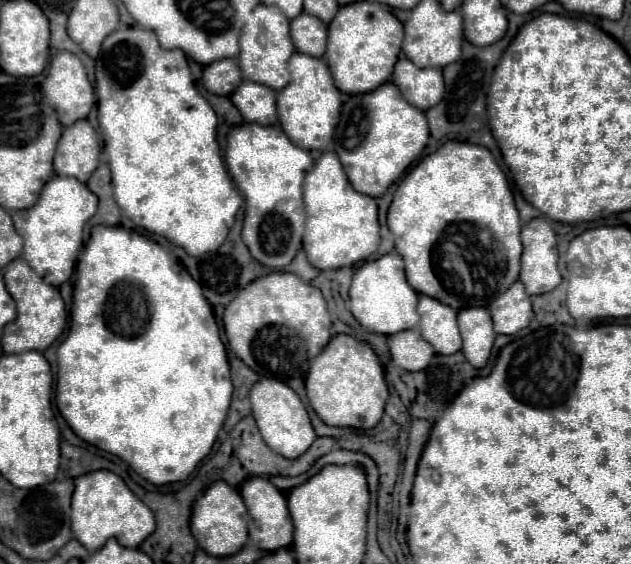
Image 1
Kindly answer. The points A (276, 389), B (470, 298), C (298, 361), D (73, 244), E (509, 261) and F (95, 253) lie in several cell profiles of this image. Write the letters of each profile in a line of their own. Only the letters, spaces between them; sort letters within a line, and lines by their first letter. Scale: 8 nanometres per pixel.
A
B E
C
D
F

